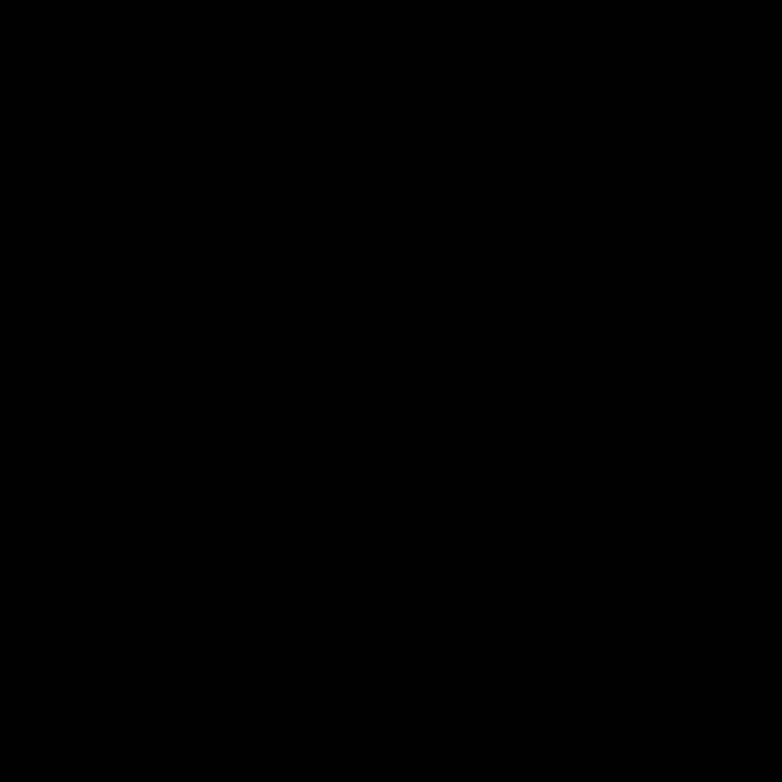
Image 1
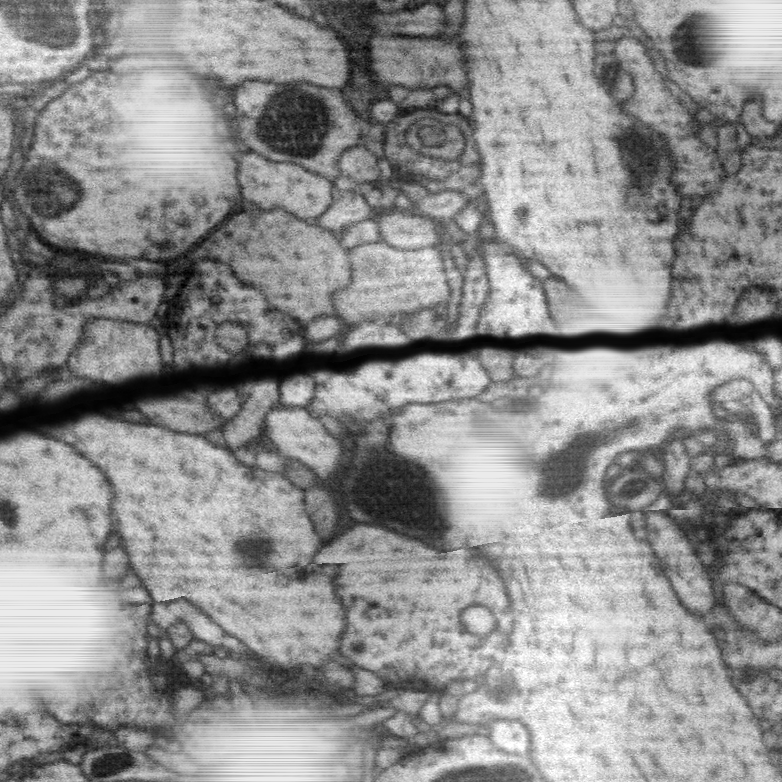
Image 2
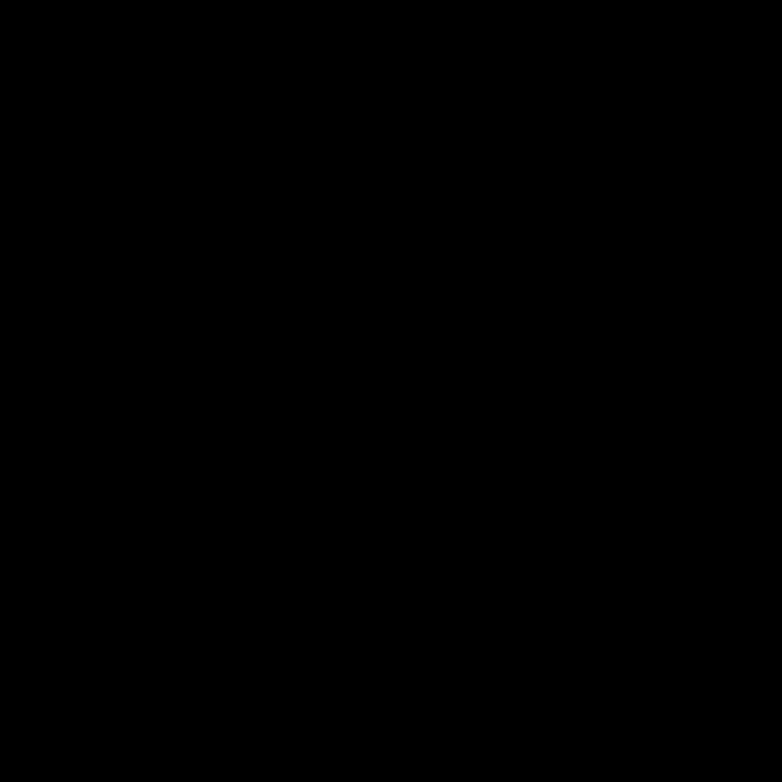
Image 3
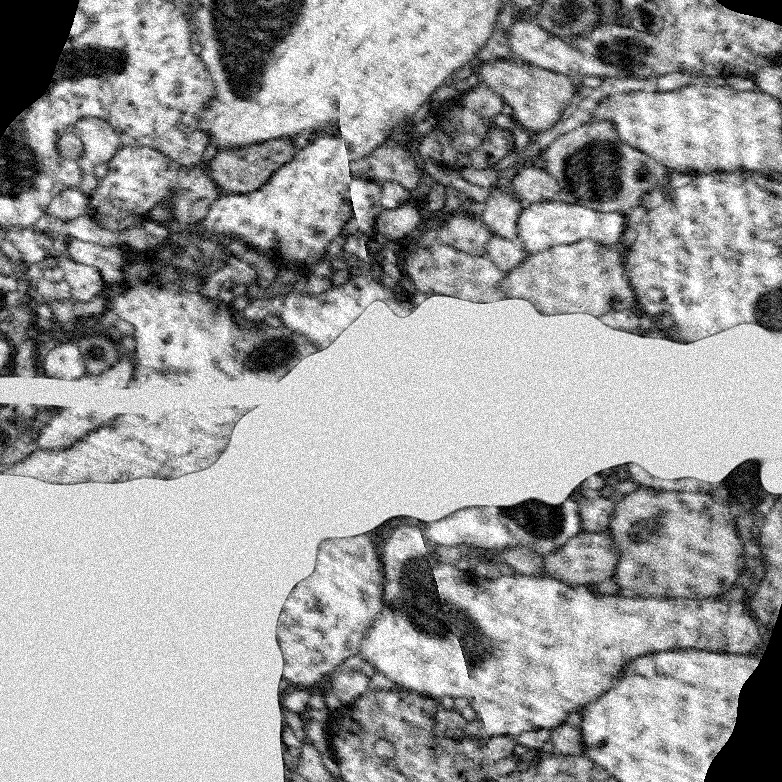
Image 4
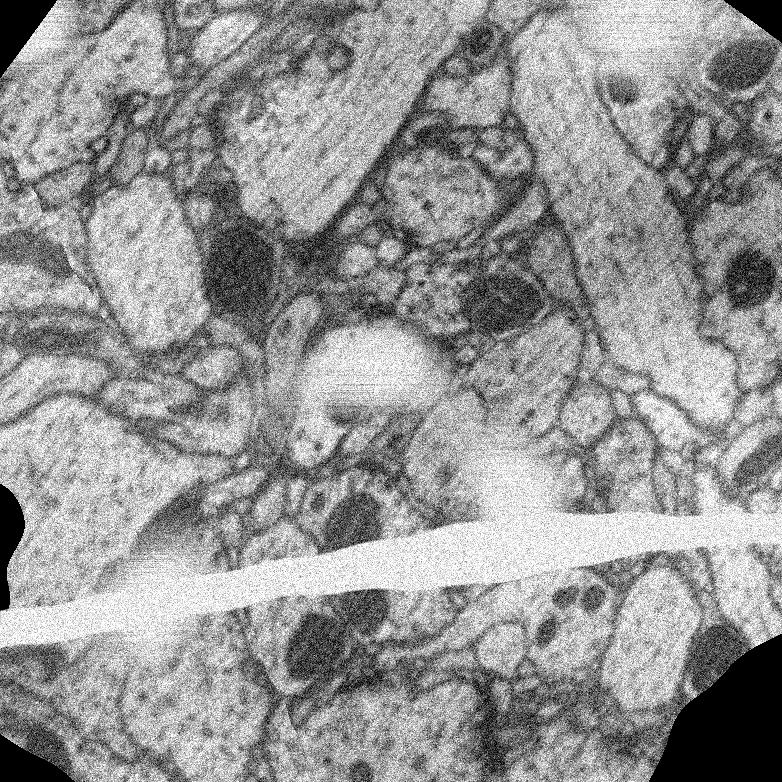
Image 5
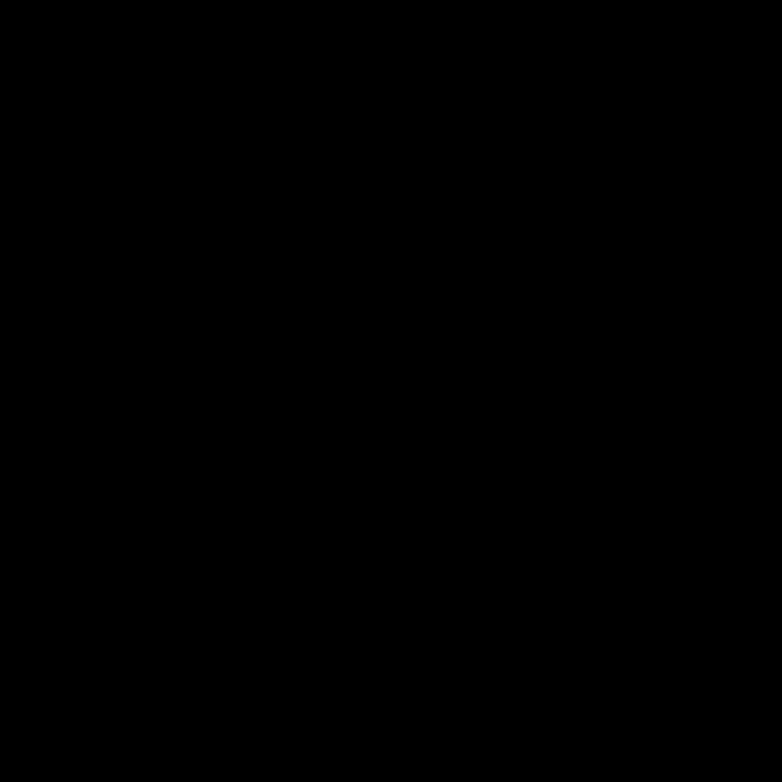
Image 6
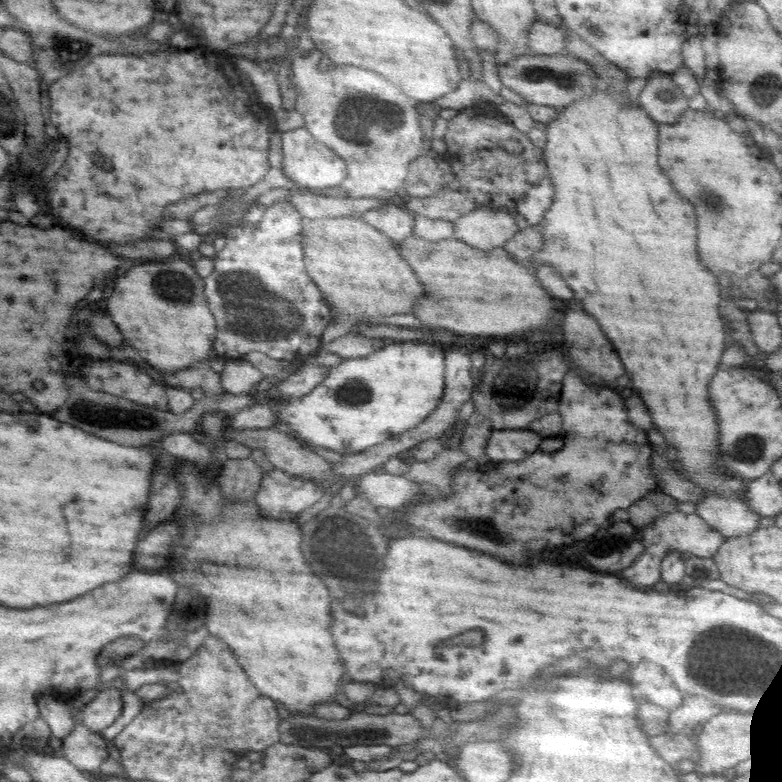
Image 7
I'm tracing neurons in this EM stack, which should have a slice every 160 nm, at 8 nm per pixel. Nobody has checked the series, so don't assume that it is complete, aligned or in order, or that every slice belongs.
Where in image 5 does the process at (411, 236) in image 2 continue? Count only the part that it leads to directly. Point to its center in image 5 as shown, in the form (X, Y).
(587, 412)

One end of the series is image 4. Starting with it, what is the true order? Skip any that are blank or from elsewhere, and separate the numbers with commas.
4, 2, 7, 5

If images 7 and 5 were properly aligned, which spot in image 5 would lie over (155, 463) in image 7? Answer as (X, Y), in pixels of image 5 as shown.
(163, 476)

